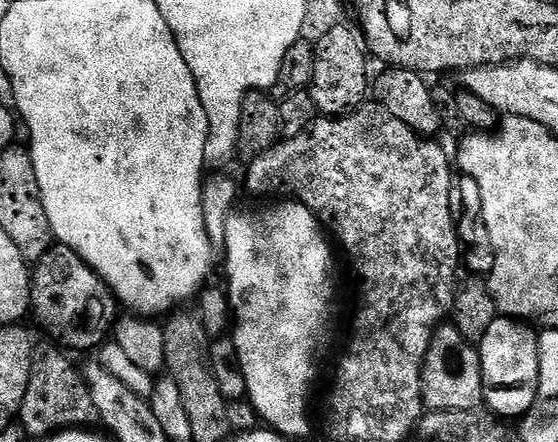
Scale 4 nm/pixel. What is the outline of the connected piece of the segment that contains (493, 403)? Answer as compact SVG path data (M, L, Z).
M499 316L478 344L481 354L483 401L496 416L509 420L526 415L539 399L539 333L527 323Z

